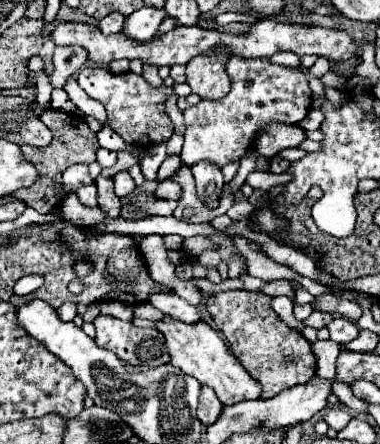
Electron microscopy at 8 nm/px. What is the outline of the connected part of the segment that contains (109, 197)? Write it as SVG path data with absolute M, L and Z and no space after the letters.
M100 176L100 178L96 180L96 186L98 186L98 206L102 208L102 212L106 214L106 218L116 218L116 216L120 216L122 202L120 202L120 198L114 194L114 190L112 190L112 180Z

